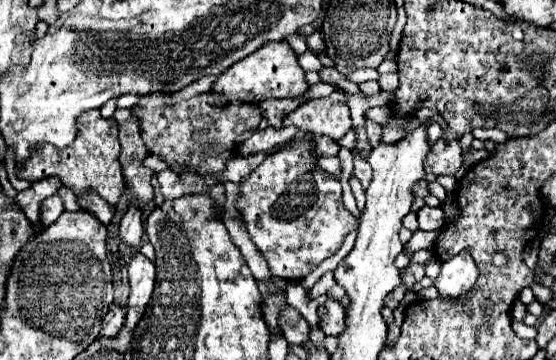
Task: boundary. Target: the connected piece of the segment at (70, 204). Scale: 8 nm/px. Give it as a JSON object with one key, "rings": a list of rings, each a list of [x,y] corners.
{"rings":[[[63,185],[59,189],[58,194],[63,200],[66,211],[77,211],[82,209],[76,201],[75,194],[66,186]]]}

